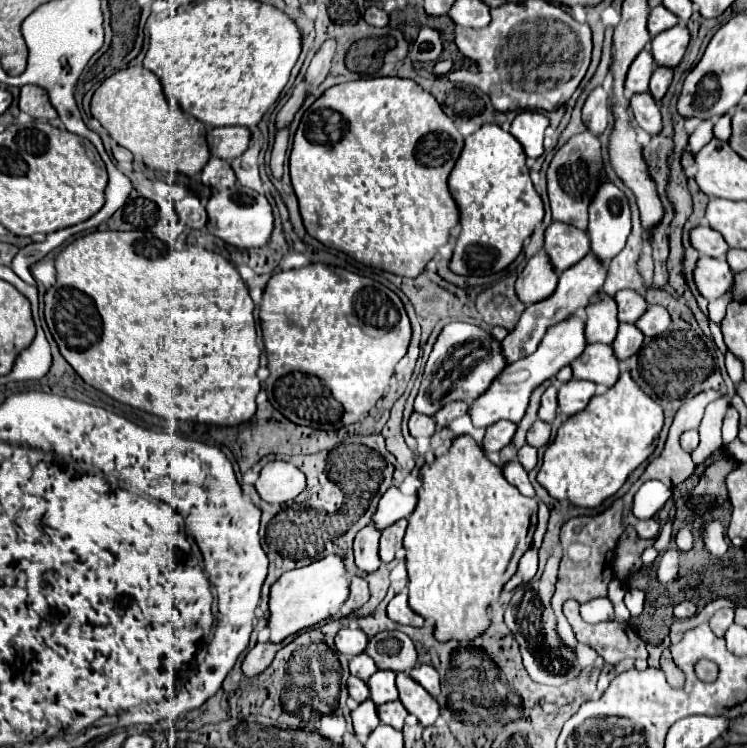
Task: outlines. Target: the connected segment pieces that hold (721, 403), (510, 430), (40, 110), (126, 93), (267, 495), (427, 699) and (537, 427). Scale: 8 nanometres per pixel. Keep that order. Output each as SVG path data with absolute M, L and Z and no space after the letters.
M721 397L717 401L713 401L711 405L707 405L705 409L705 417L699 425L699 435L701 435L701 443L699 447L691 453L693 461L699 465L703 463L707 457L711 457L717 449L721 449L721 423L723 423L723 415L729 407L729 399Z
M499 421L491 427L487 427L485 431L485 437L481 441L481 447L485 453L491 453L491 451L501 451L505 445L511 443L511 437L515 433L517 425L511 423L511 421Z
M23 85L21 87L21 99L19 109L35 119L55 119L57 111L51 107L47 93L37 85Z
M141 65L119 69L101 83L91 99L91 115L105 127L111 139L129 149L135 157L141 157L151 169L179 171L191 177L201 173L211 157L205 141L205 125L189 113L173 111L161 81Z
M271 461L261 469L255 489L267 503L287 503L305 489L305 475L287 461Z
M399 673L397 689L399 689L399 701L405 705L405 709L409 709L411 715L419 719L423 727L435 723L435 719L439 717L439 705L421 685L417 685L409 675Z
M535 421L535 425L531 425L531 429L527 431L527 443L533 447L541 447L549 443L549 435L551 435L551 425L545 421Z

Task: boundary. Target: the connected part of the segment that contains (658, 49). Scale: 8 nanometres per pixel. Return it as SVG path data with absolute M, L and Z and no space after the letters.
M677 23L669 31L659 33L651 41L651 53L653 53L655 63L657 65L665 65L665 67L677 67L677 63L685 55L687 43L689 43L689 29L687 29L687 25Z

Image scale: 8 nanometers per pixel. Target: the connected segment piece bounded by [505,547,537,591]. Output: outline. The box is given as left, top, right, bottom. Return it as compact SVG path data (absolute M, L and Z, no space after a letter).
M531 547L531 549L521 557L519 569L517 569L517 573L505 583L505 589L511 591L511 589L515 589L515 587L519 587L519 585L523 585L523 583L527 583L527 581L531 581L531 579L535 577L535 573L537 573L537 549Z

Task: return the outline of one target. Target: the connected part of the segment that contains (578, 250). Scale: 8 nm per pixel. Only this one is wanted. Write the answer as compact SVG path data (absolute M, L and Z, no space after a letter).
M553 221L545 231L545 251L557 273L579 263L591 249L587 231Z

